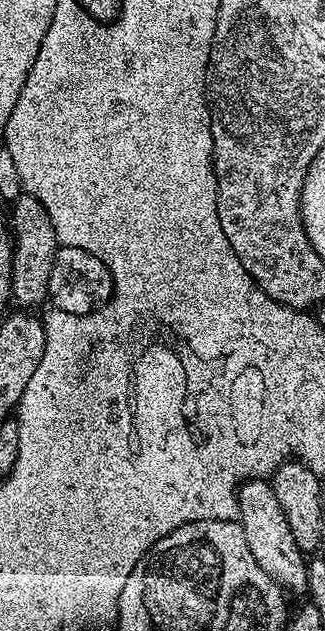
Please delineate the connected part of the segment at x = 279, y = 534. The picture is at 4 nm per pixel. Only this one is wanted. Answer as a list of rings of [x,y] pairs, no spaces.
[[[266,479],[244,480],[240,484],[237,522],[242,527],[245,542],[248,543],[257,566],[260,566],[261,570],[264,570],[265,574],[284,591],[306,593],[308,557],[293,539],[289,521],[285,519],[285,510],[281,510],[281,502],[277,502],[277,494],[273,494],[273,486]]]

